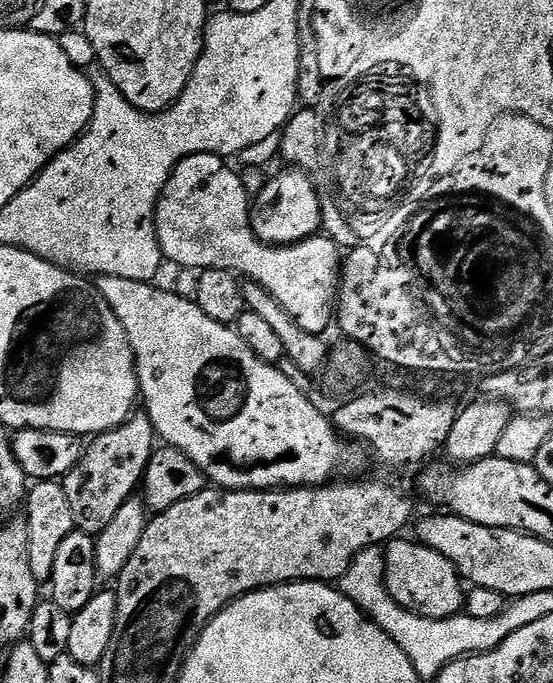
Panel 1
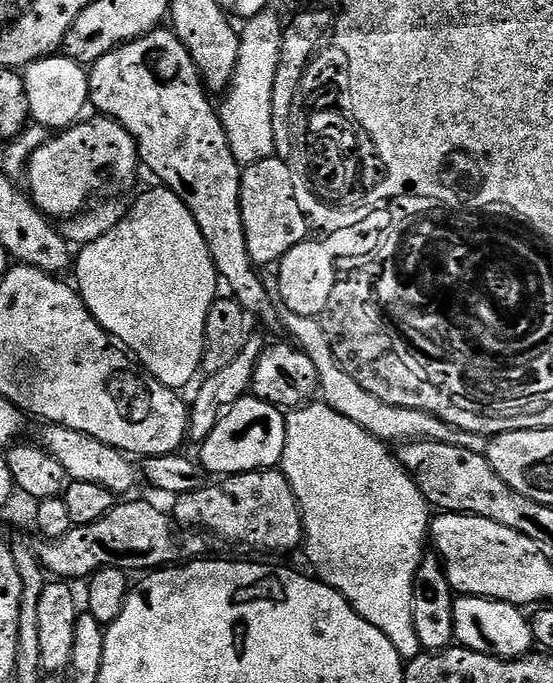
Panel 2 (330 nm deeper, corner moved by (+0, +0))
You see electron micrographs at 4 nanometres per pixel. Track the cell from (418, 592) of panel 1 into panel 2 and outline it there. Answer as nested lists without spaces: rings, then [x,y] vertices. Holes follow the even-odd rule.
[[[457,595],[454,599],[454,634],[456,635],[455,643],[462,648],[469,648],[475,652],[481,652],[487,656],[496,656],[499,660],[519,660],[521,656],[527,656],[533,651],[534,641],[532,639],[532,625],[527,615],[523,616],[521,609],[515,604],[507,604],[501,600],[491,600],[481,596],[461,596]]]

